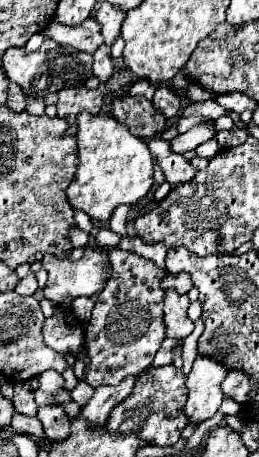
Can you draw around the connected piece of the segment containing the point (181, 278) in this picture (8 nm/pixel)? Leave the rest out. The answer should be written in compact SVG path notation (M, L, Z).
M185 272L183 274L169 274L167 278L163 278L163 288L165 290L177 290L179 294L187 294L193 284L191 284L191 276L187 276Z

